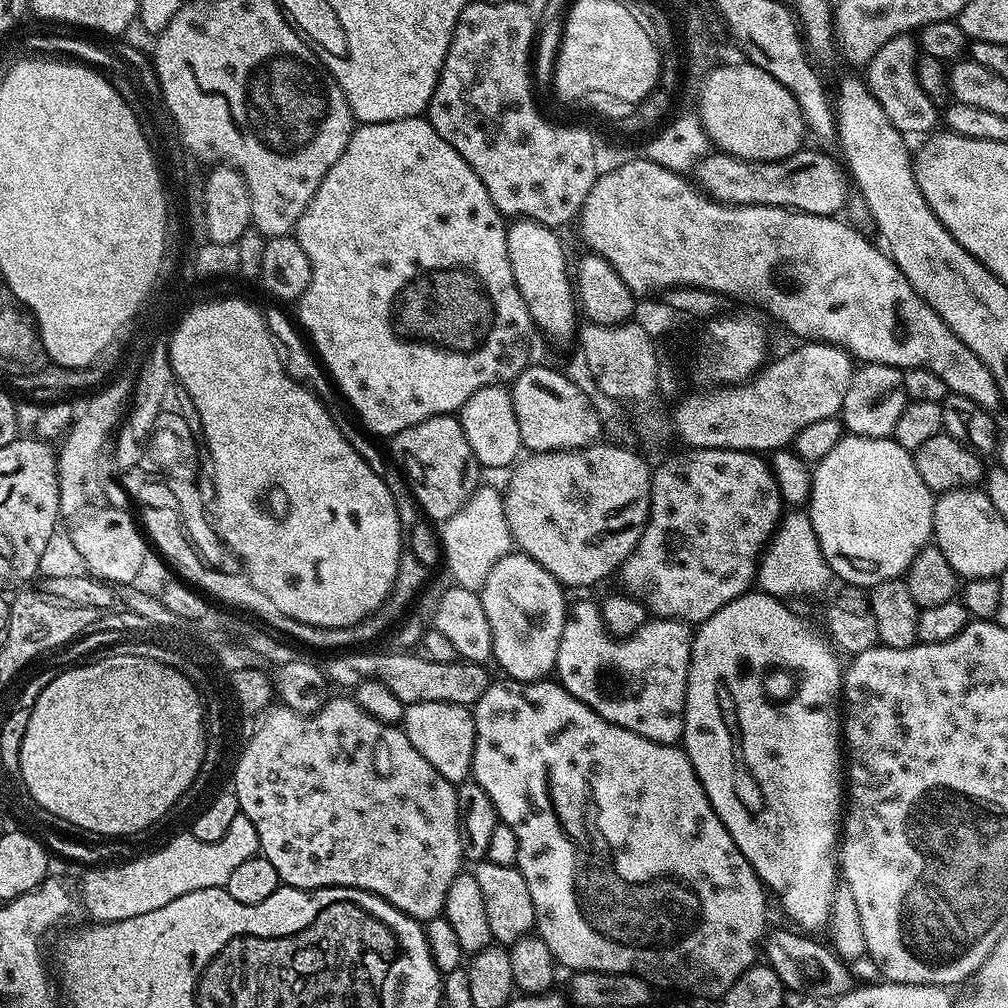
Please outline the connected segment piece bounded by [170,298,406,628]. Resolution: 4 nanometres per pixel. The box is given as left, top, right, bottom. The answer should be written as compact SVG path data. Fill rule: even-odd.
M219 298L211 307L196 311L187 323L182 324L180 333L171 334L170 343L176 379L179 386L188 391L188 396L200 415L200 428L204 431L204 440L208 443L209 454L212 455L212 488L216 491L215 529L221 540L238 557L239 563L240 560L244 563L242 568L248 581L271 597L271 601L278 606L282 614L300 623L308 623L312 627L354 627L379 610L395 586L401 555L406 548L396 503L380 475L363 460L358 450L354 450L354 446L350 446L350 442L346 442L342 430L338 430L334 418L328 413L327 403L312 389L288 376L276 343L268 332L263 311L244 300Z

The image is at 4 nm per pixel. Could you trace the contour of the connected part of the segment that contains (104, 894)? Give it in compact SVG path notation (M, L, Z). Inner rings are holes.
M243 814L230 822L230 830L218 838L218 842L198 842L190 834L176 836L157 852L129 858L128 868L112 868L112 872L92 872L85 867L80 880L78 900L88 911L93 923L125 921L126 918L150 914L150 910L161 909L182 894L201 892L207 888L222 888L227 885L230 874L242 862L254 858L260 852L258 830L250 818Z

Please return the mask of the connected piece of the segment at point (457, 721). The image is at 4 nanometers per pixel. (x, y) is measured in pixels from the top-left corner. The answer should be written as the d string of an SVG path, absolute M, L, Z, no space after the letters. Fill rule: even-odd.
M450 702L409 704L404 709L402 727L406 738L410 738L410 746L414 746L442 778L459 786L471 777L476 745L476 718L471 707Z

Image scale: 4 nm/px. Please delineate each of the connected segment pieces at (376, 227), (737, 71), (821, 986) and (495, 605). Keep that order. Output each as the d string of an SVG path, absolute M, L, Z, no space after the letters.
M411 116L394 122L360 124L353 131L338 162L334 162L326 178L322 178L314 198L306 206L302 218L295 226L294 235L302 250L306 250L306 258L310 258L312 267L310 286L298 301L299 327L306 333L311 347L334 381L339 395L347 401L369 433L377 437L391 438L431 416L459 413L461 406L479 388L491 384L507 385L518 379L524 368L529 367L533 359L534 325L528 303L524 301L514 282L505 217L501 216L494 206L486 186L480 181L480 175L464 161L458 150L454 150L454 146L450 146L450 142L446 142L446 138L438 134L438 130L434 130L431 120Z
M751 62L724 64L703 77L698 114L711 143L719 151L740 156L743 160L781 160L800 151L805 143L805 120L794 94L766 70Z
M773 927L767 931L762 942L762 954L768 966L778 974L785 989L804 992L810 996L833 1000L849 991L853 978L847 963L835 951L814 941L813 937L798 933L793 929L784 930Z
M519 550L506 553L490 570L479 590L480 601L492 631L492 660L507 679L543 680L555 669L566 619L563 591L560 581Z

